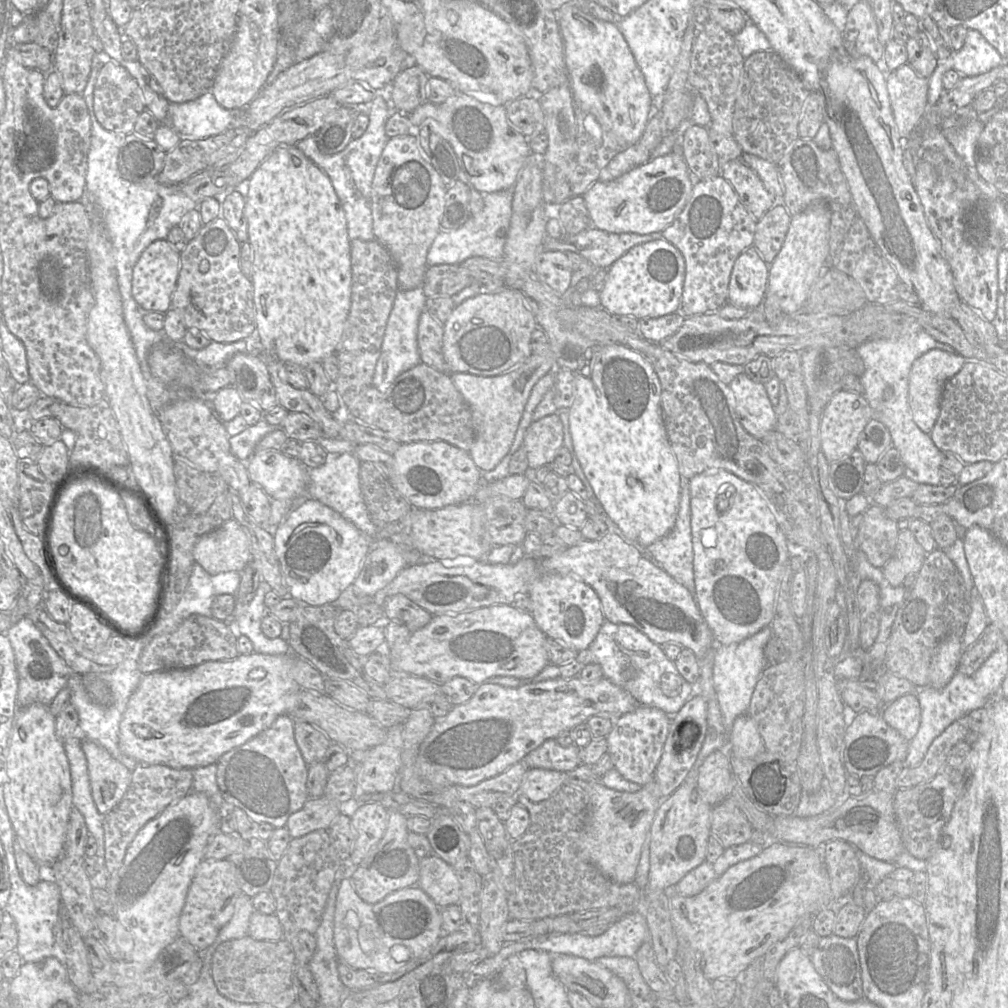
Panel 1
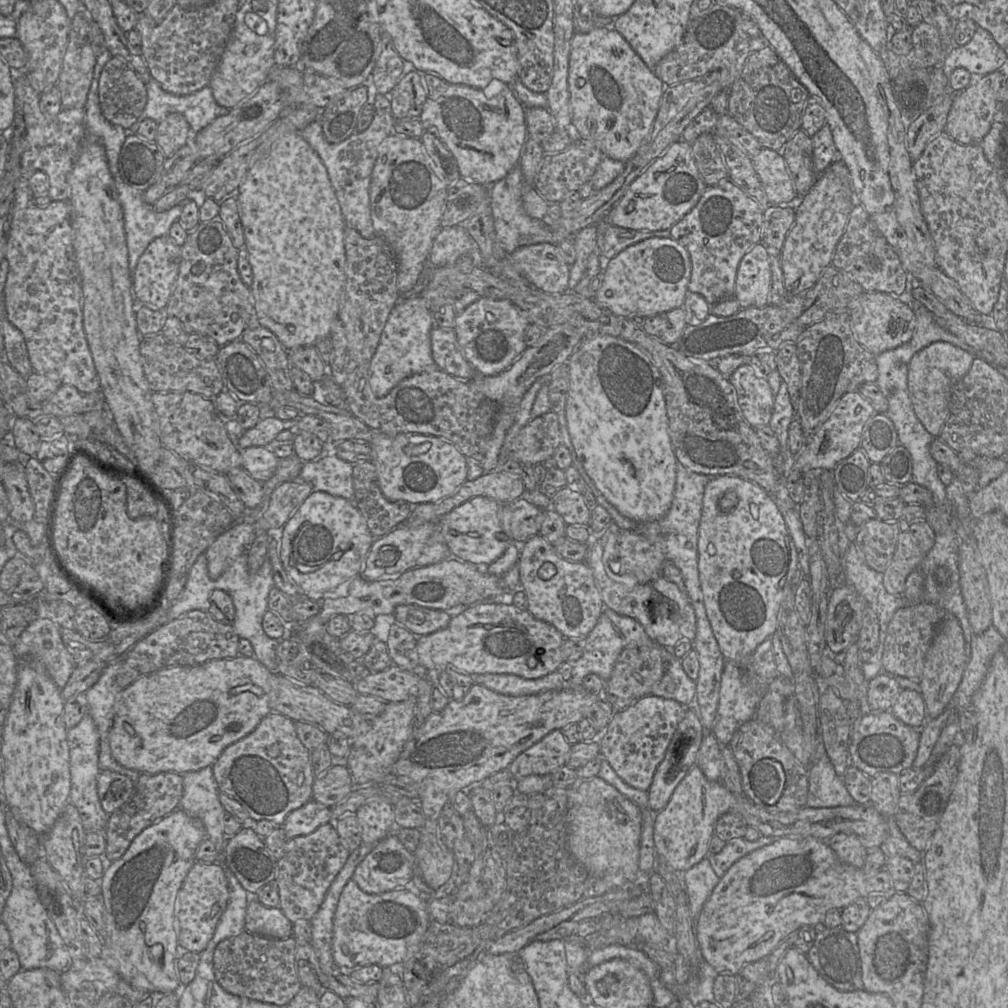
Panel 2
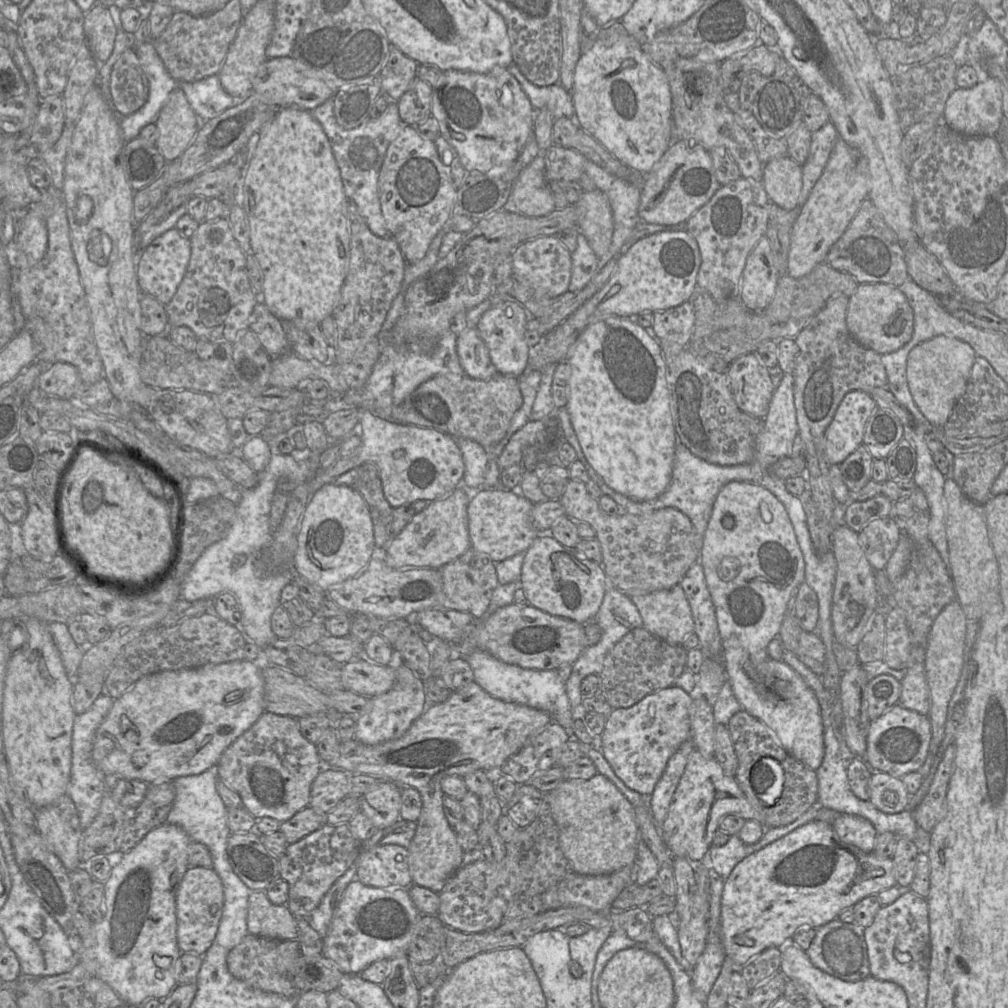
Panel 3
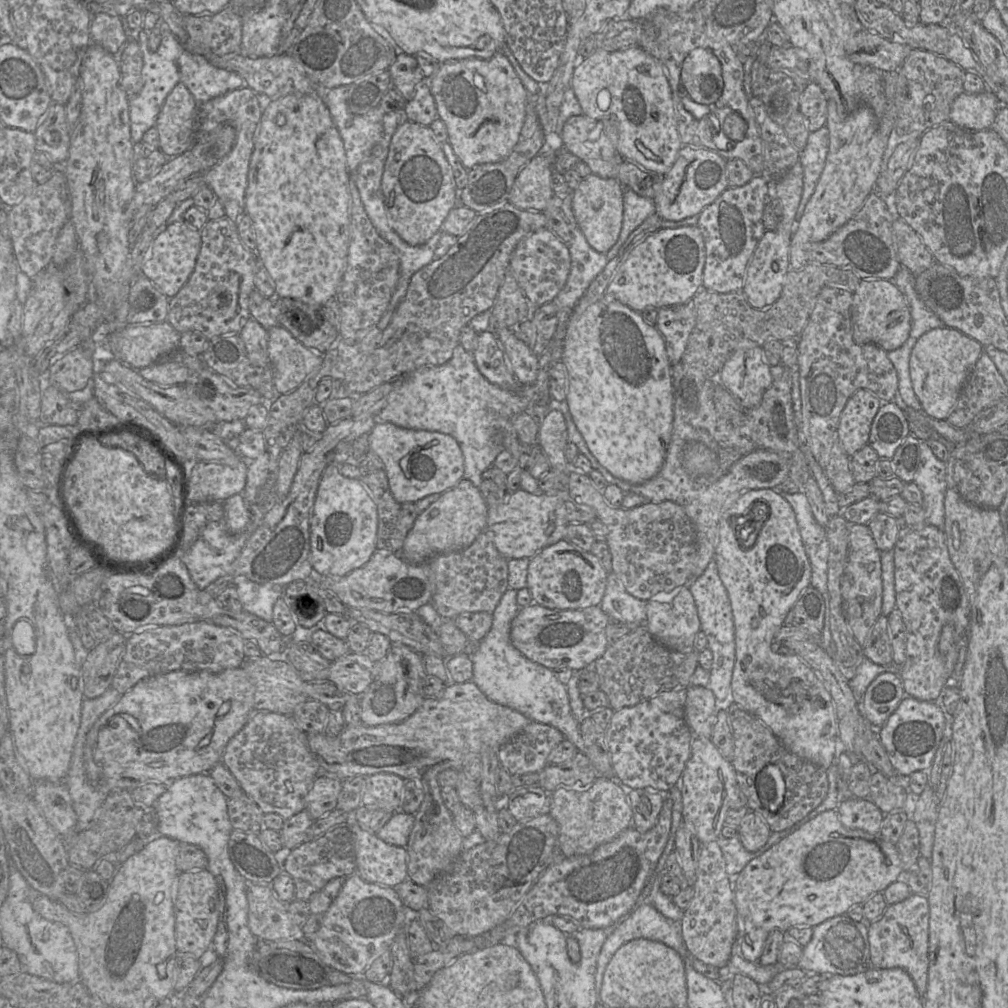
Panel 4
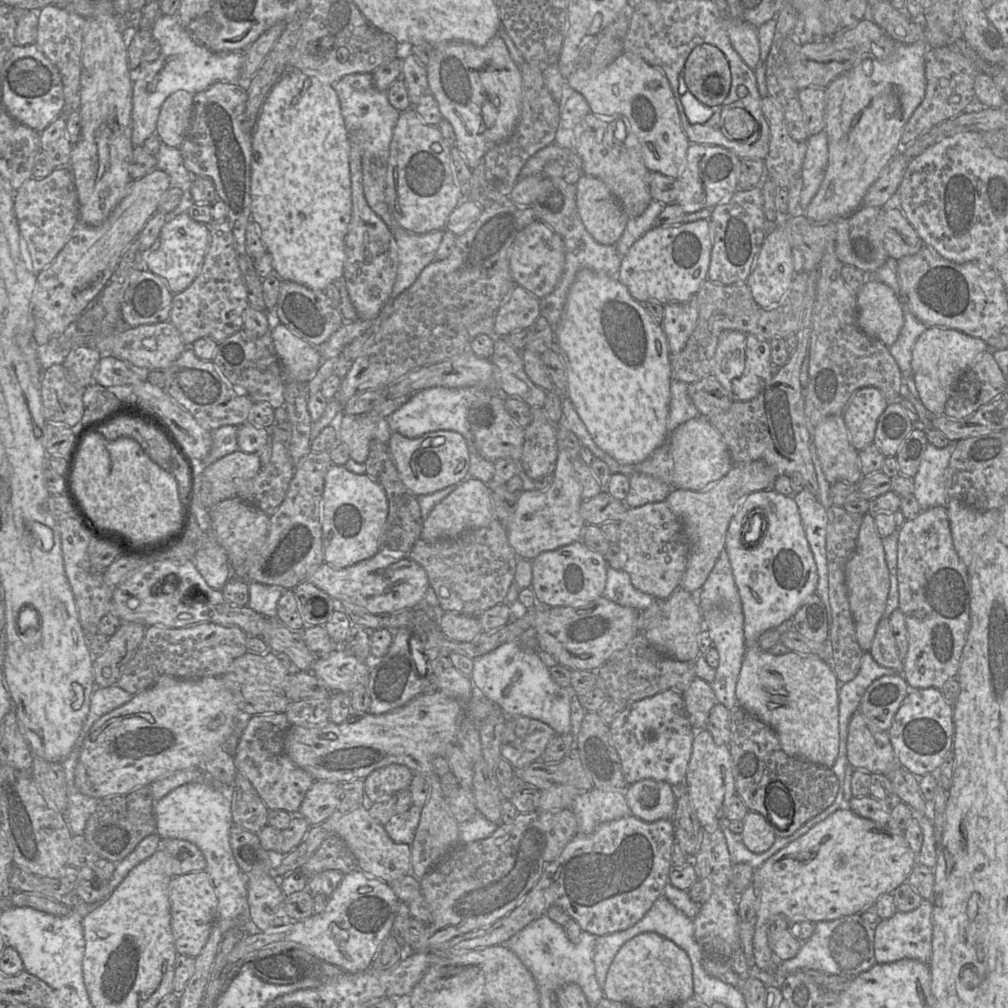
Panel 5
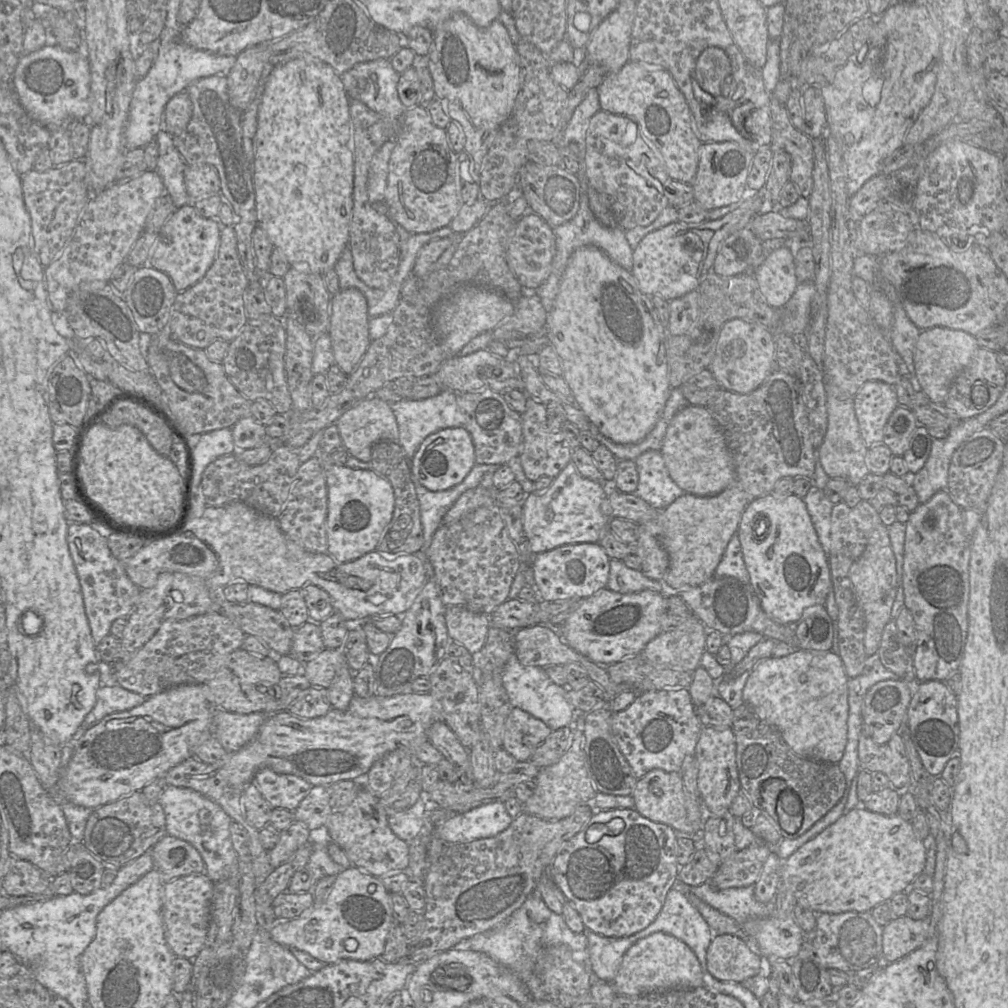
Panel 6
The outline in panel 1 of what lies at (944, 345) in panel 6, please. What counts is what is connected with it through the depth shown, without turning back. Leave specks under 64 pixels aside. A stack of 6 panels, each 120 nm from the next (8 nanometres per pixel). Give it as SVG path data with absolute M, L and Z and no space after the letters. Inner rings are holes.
M932 349L913 362L909 374L908 404L913 422L923 433L929 435L937 421L945 382L956 375L965 362L965 358L939 349Z

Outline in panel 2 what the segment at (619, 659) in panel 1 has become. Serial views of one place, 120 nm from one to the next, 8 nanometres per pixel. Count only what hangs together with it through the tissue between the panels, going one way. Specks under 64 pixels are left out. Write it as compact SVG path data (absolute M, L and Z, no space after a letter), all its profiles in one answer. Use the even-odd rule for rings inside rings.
M604 607L602 614L592 629L586 636L583 654L573 662L571 679L568 687L572 689L582 688L582 680L588 674L597 674L604 681L607 681L612 673L614 664L622 652L627 647L647 646L655 644L646 634L643 626L635 619L619 615L612 609ZM672 654L662 679L654 685L651 695L672 699L684 707L693 706L696 681L689 678L681 665L681 659Z

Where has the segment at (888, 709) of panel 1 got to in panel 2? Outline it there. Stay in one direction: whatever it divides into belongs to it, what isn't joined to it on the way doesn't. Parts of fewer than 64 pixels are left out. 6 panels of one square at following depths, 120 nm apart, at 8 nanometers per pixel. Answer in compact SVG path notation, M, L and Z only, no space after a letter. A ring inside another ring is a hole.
M902 689L890 712L905 725L920 729L926 718L925 701L920 692Z

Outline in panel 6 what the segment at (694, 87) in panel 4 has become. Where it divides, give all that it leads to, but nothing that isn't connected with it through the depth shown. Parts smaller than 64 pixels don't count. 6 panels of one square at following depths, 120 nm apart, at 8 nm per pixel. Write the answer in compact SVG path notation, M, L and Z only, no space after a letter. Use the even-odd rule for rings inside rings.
M708 47L696 60L694 80L712 97L727 97L732 83L731 73L731 64L726 53L719 47Z

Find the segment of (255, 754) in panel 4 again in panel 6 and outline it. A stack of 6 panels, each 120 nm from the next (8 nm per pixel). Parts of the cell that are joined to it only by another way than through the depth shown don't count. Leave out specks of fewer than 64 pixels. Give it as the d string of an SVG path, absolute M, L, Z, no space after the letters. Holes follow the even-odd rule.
M265 767L253 779L259 792L273 808L294 812L313 787L303 778L292 774L279 774Z

